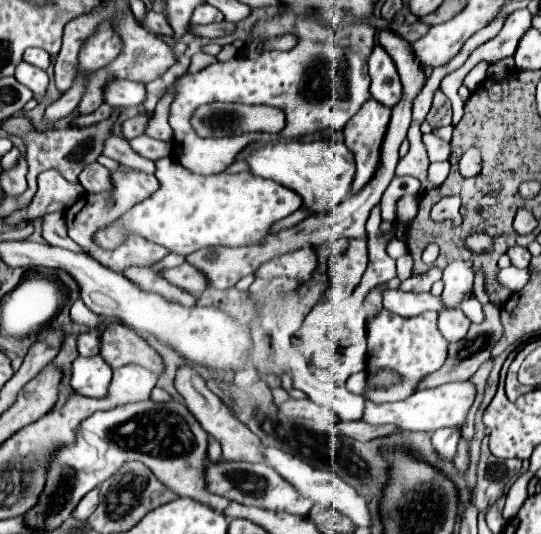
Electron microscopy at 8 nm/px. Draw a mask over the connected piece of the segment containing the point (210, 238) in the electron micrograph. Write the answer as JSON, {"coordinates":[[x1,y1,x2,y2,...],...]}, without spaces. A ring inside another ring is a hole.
{"coordinates":[[171,156,159,158,155,166,155,176,161,184,159,190,129,208,109,226,101,228,95,234,95,244,99,248,113,250,121,246,129,234,141,236,179,256,189,256,209,246,255,246,269,236,269,230,277,220,293,214,303,204,297,192,277,182,251,176,249,172,199,176,187,172]]}

